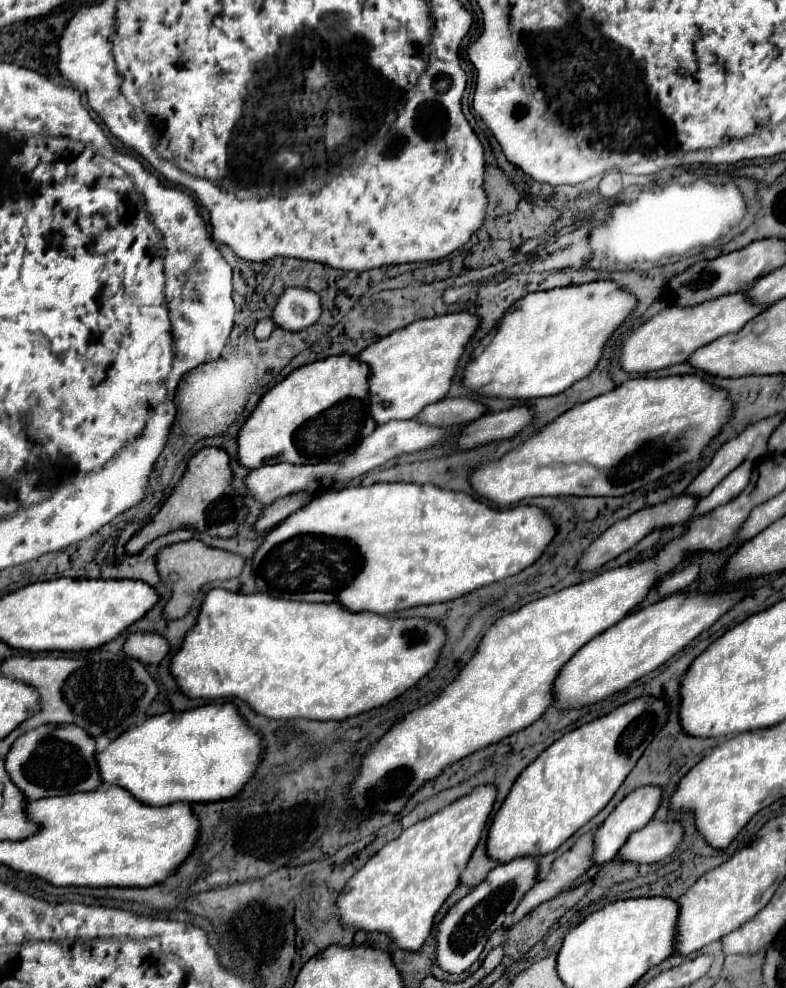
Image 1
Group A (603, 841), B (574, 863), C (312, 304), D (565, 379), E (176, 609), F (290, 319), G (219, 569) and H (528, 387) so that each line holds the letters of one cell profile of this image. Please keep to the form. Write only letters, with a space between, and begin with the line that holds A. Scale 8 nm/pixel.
A
B
C F
D H
E G

